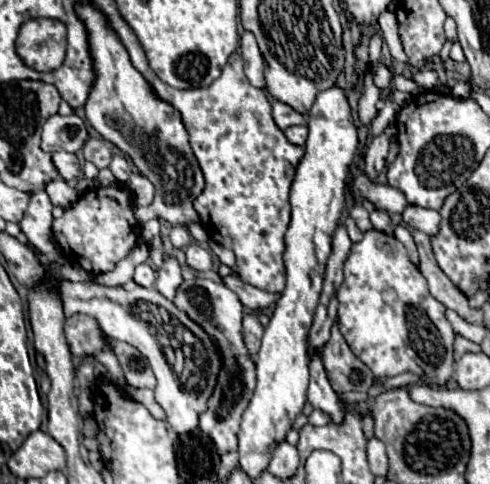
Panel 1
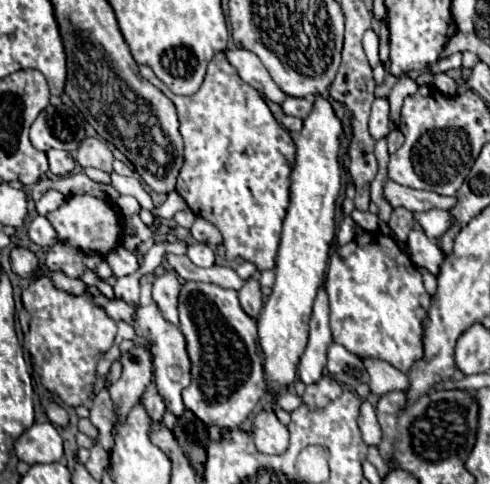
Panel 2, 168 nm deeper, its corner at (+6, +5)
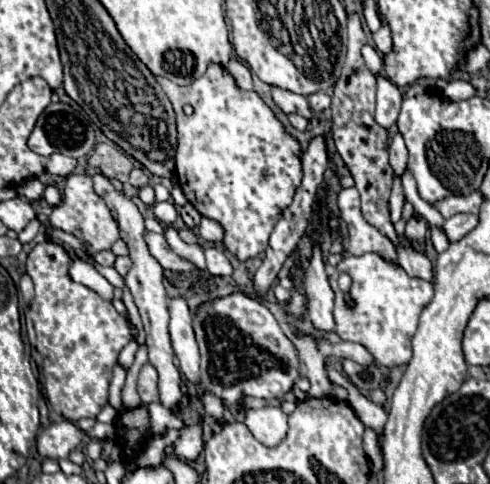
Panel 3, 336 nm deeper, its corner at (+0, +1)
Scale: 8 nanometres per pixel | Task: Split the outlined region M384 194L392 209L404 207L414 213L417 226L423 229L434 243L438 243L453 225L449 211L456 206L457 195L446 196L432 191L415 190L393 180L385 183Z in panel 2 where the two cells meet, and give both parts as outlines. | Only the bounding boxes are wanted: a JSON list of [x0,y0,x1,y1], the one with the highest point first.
[[384,180,457,213],[414,209,453,243]]

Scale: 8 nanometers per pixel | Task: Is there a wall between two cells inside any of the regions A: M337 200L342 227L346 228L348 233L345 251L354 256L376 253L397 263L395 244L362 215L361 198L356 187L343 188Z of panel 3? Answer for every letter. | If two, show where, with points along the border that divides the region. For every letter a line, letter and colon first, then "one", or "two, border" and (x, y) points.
A: one

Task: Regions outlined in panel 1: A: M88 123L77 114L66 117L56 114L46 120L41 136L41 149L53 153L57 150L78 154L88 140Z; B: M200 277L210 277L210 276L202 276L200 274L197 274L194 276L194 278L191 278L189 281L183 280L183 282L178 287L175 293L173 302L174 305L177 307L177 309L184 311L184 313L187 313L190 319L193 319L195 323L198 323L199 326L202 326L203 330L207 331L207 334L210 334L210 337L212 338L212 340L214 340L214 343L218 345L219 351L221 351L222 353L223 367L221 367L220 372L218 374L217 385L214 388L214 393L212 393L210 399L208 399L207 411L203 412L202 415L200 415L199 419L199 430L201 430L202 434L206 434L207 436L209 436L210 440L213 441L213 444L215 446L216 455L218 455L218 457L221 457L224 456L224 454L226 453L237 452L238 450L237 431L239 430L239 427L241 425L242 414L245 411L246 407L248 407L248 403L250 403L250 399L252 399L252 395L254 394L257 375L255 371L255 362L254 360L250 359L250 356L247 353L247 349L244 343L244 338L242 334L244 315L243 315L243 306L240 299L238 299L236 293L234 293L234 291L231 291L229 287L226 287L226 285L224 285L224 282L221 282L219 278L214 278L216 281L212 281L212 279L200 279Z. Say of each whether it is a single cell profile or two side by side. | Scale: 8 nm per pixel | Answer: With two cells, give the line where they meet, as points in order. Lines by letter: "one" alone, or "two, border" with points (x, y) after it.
A: one
B: one

